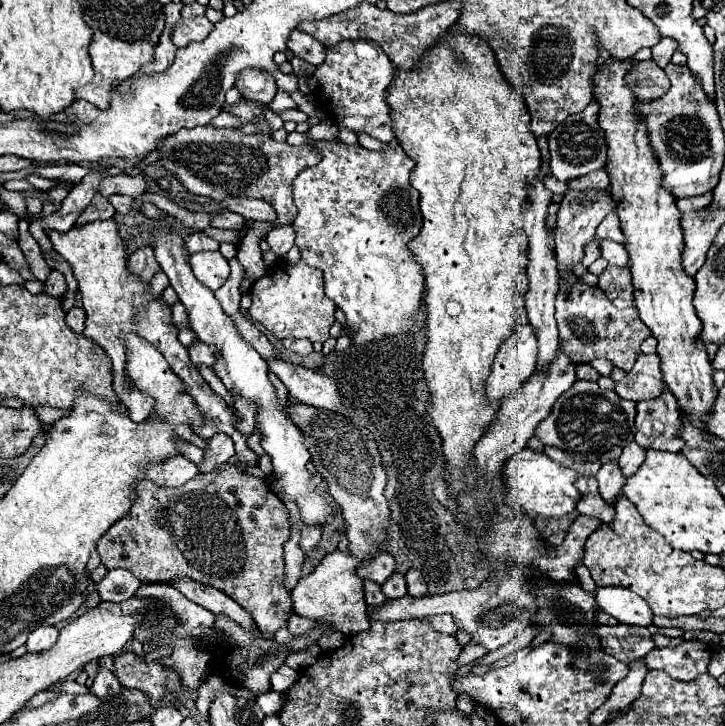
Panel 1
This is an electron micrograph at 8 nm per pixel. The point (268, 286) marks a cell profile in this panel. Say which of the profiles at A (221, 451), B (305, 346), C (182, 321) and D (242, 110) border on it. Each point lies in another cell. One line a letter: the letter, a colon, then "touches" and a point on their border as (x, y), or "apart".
A: apart
B: touches (298, 338)
C: apart
D: apart

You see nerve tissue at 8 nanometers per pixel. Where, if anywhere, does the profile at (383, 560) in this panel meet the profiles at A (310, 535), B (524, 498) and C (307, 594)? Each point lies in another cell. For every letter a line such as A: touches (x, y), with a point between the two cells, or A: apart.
A: apart
B: apart
C: touches (364, 564)

